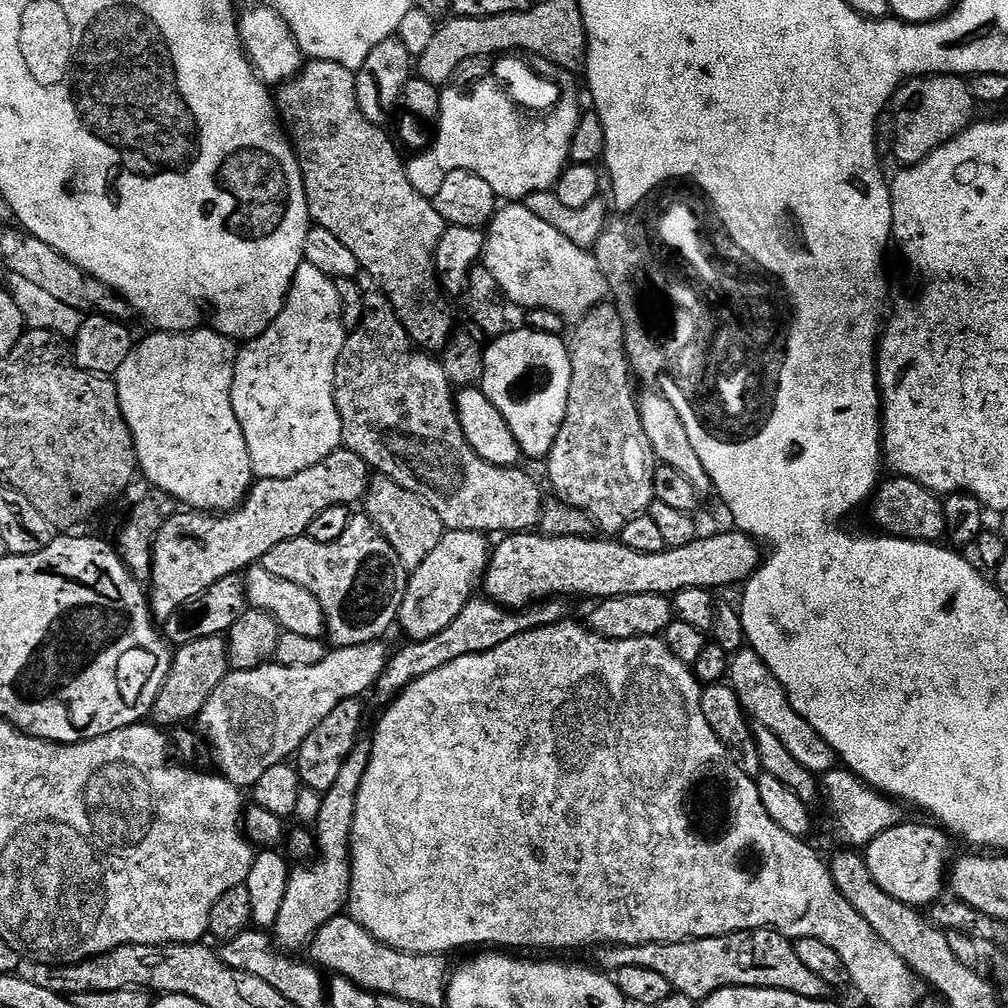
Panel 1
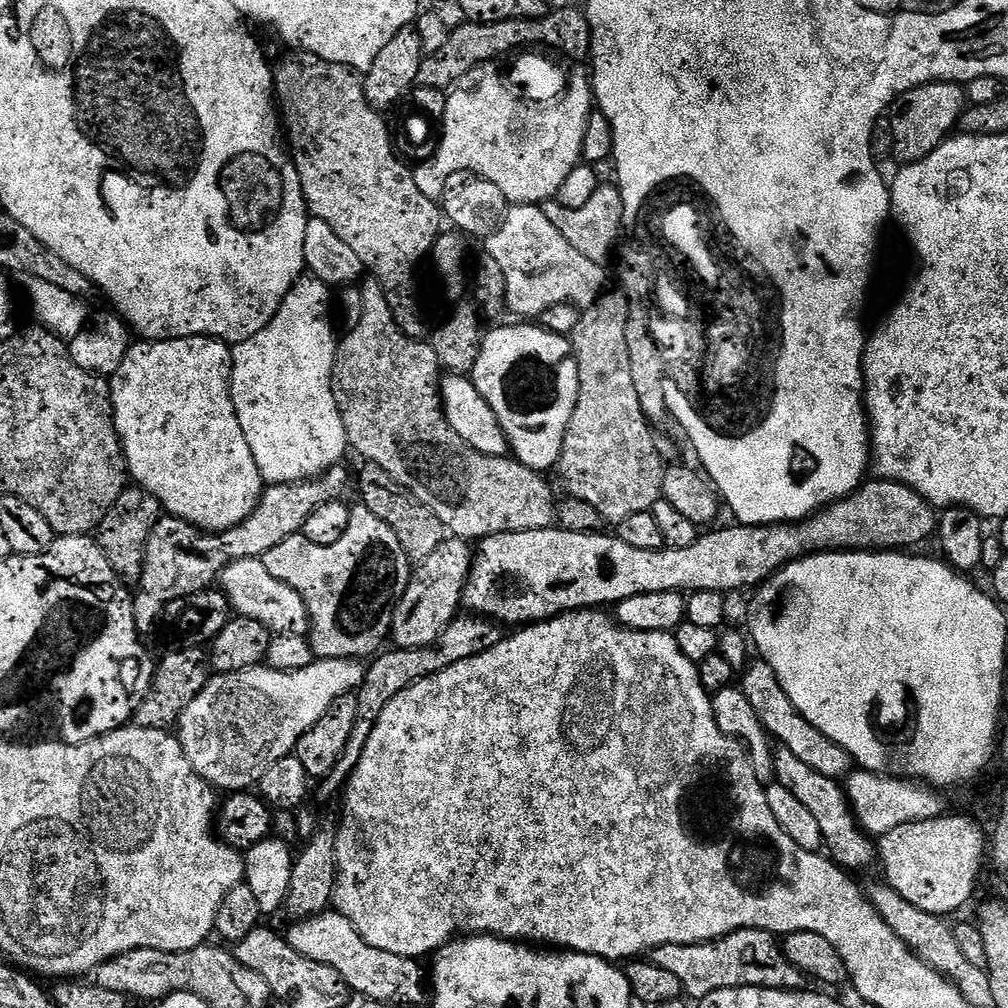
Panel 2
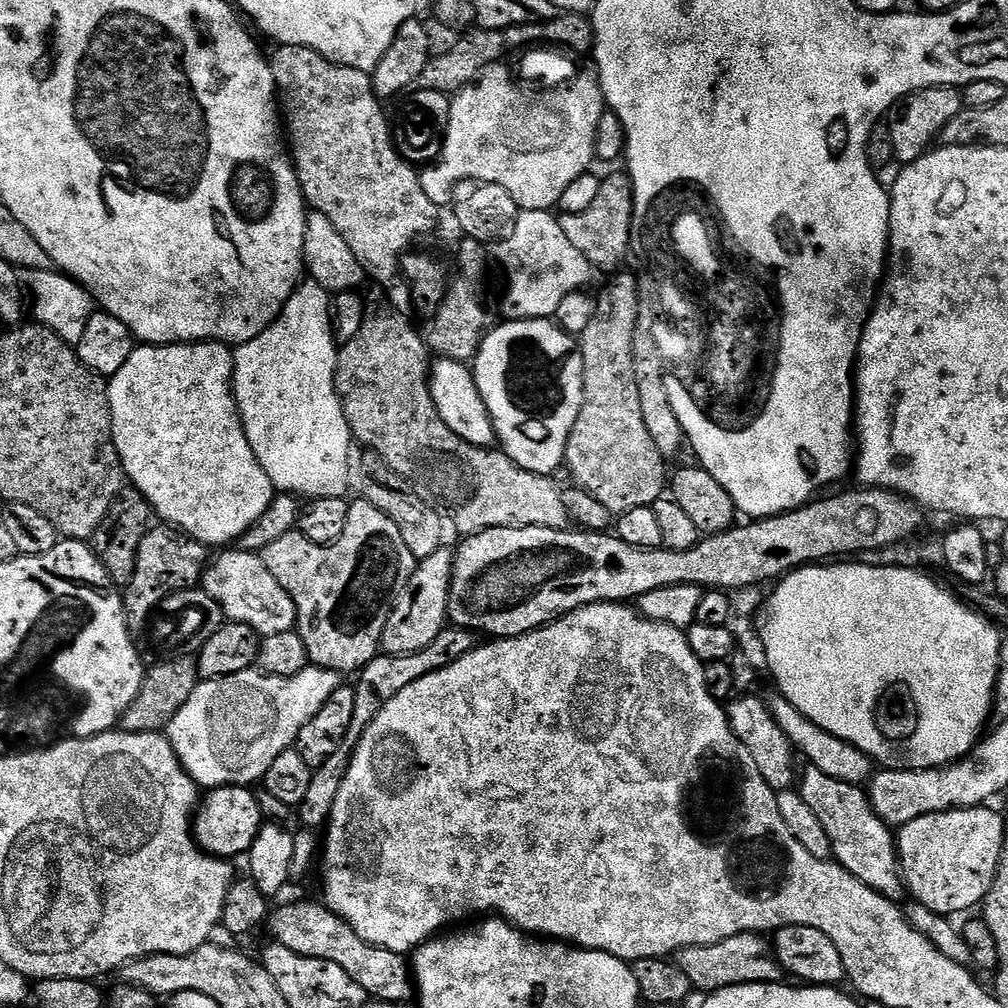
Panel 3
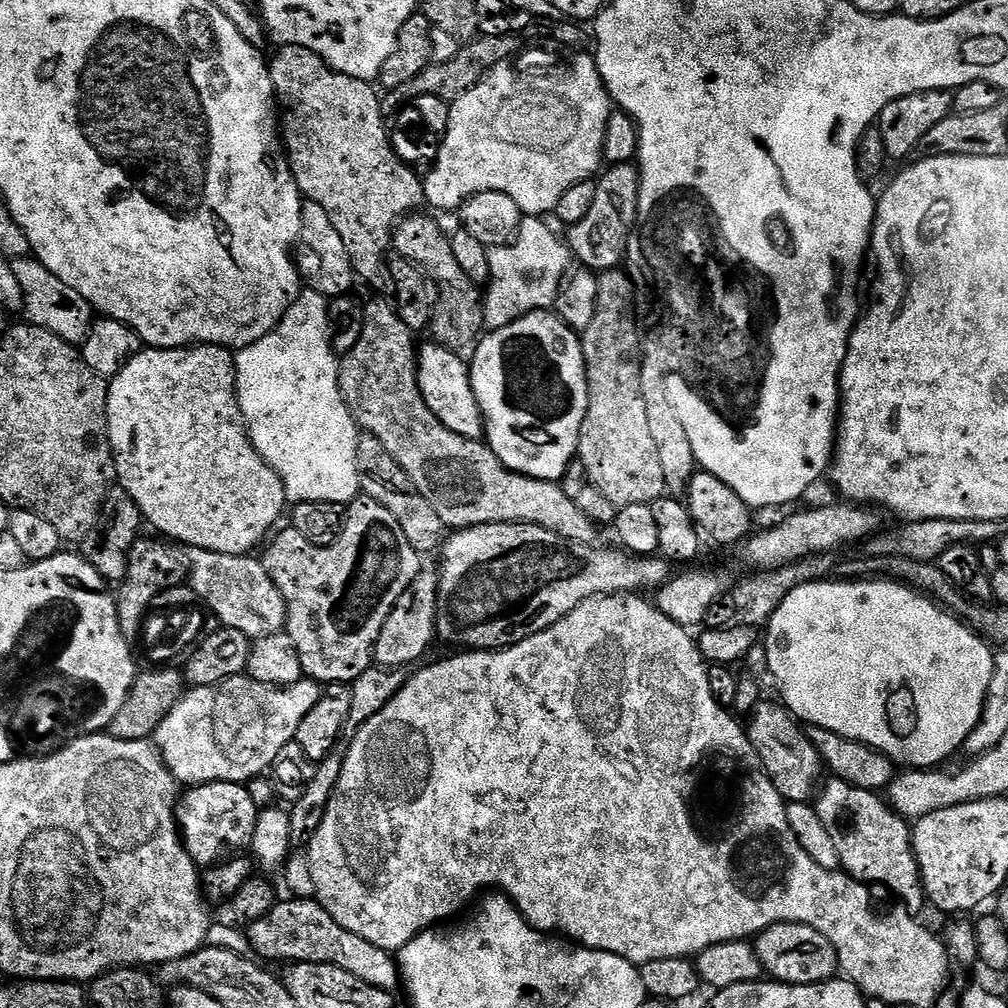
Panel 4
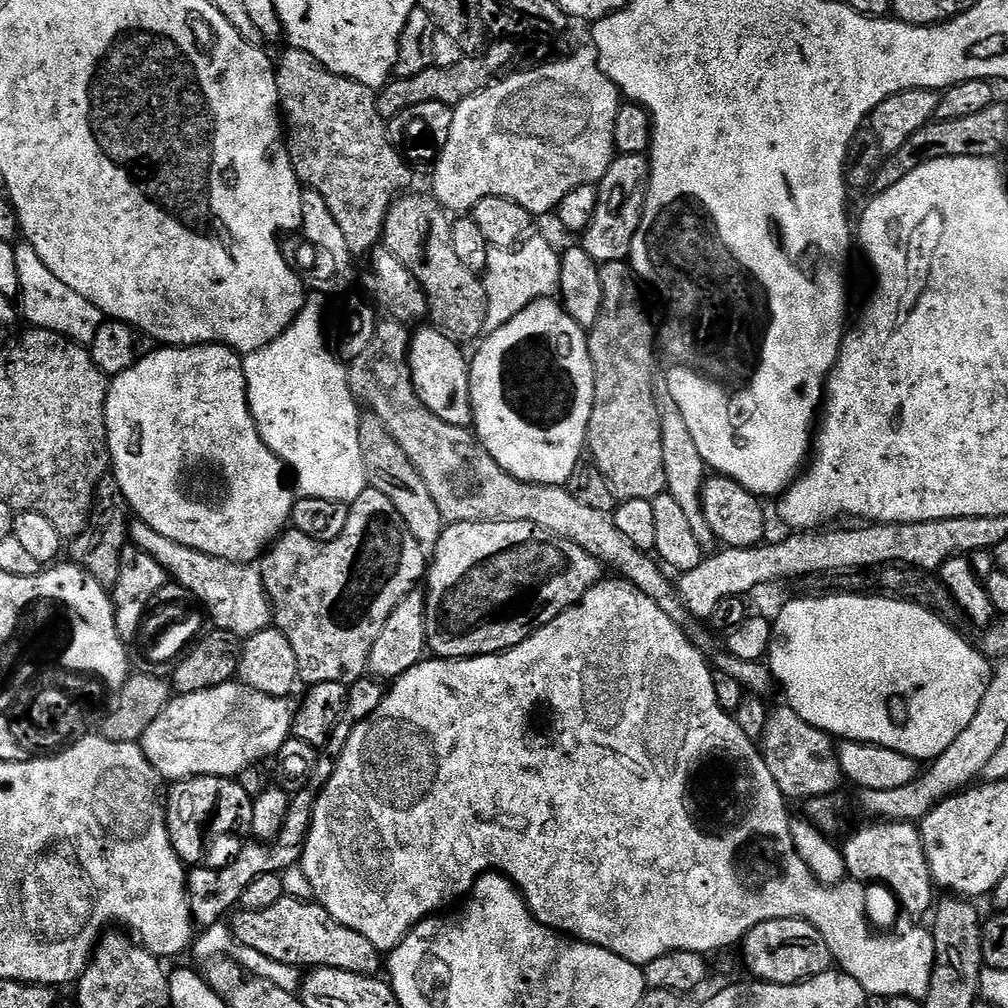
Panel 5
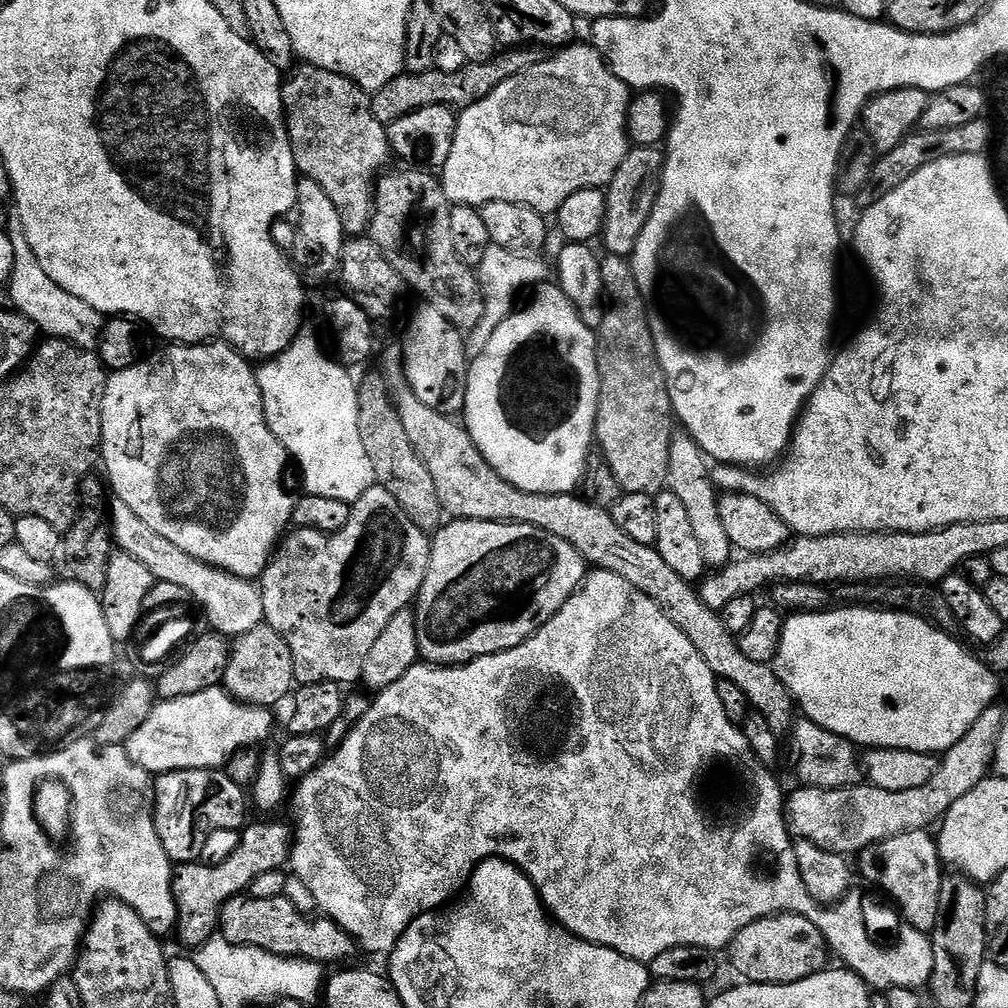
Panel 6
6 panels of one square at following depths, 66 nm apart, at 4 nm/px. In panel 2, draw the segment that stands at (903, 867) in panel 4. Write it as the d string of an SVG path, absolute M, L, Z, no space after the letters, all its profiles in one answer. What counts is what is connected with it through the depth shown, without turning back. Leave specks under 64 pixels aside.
M777 747L772 753L774 765L775 783L786 786L810 814L814 814L819 828L822 830L822 838L826 845L826 852L831 859L835 860L841 868L853 870L852 868L868 868L875 865L878 860L878 848L873 837L858 827L858 821L852 806L848 802L847 791L837 781L826 778L826 774L818 774L802 762L802 758L794 758L794 753L782 747Z

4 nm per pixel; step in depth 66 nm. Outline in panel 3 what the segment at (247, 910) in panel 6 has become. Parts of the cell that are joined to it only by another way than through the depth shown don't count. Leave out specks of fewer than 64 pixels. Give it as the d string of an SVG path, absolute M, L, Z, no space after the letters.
M323 903L284 904L273 911L266 921L266 929L275 943L294 950L306 958L322 958L326 962L335 962L342 966L362 990L368 992L373 1001L385 1000L388 1004L400 1004L403 1000L413 999L414 977L410 964L401 953L391 952L374 946L362 938L340 916L336 916Z

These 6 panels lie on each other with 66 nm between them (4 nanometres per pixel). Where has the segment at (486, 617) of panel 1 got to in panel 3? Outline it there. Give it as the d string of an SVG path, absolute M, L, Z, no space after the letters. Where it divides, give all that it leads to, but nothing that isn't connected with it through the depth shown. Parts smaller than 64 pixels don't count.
M445 626L426 646L426 650L418 650L414 654L398 654L389 656L387 654L377 654L365 668L360 669L354 681L354 718L350 722L350 730L346 730L346 738L342 738L342 746L324 762L320 768L315 769L310 778L310 787L306 793L306 798L298 806L298 820L303 827L313 830L320 830L325 827L334 810L334 798L338 798L338 789L342 787L342 778L346 778L346 770L350 770L352 752L358 746L366 726L374 722L374 718L382 710L386 710L386 702L390 698L395 698L410 686L410 682L418 682L418 678L426 678L426 674L434 674L470 654L478 647L477 633L466 630L465 628L454 628Z

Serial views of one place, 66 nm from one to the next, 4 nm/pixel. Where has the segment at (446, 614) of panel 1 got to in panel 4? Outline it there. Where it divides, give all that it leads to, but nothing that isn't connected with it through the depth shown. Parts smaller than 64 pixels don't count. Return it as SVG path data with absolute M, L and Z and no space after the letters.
M421 570L414 582L402 590L398 602L390 610L390 618L386 618L386 626L382 626L382 634L378 634L378 642L374 646L374 660L382 668L405 668L412 666L428 652L428 647L436 640L436 607L438 606L438 586L440 577L435 571Z

